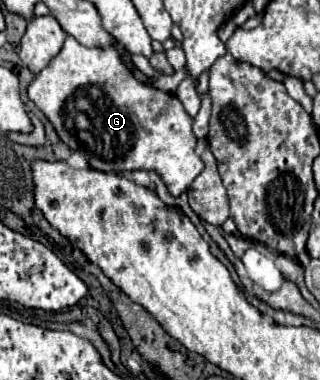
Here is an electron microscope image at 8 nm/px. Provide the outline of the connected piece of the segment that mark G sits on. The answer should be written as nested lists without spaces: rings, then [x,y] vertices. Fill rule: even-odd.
[[[68,36],[60,54],[28,86],[28,98],[52,122],[60,140],[86,156],[94,170],[154,170],[172,196],[186,192],[204,170],[194,152],[192,118],[180,100],[138,82],[114,46],[88,48]]]

